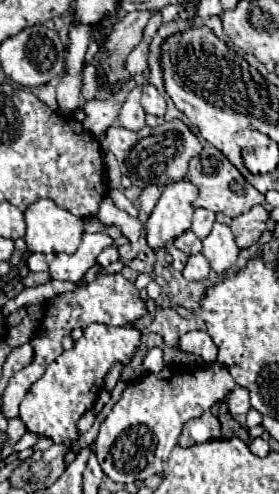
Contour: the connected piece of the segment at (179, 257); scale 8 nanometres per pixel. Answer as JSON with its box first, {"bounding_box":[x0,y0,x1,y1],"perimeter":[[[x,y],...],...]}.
{"bounding_box":[167,244,187,272],"perimeter":[[[167,244],[167,252],[173,256],[173,268],[181,272],[185,268],[185,264],[187,264],[187,254],[177,250],[173,244]]]}

